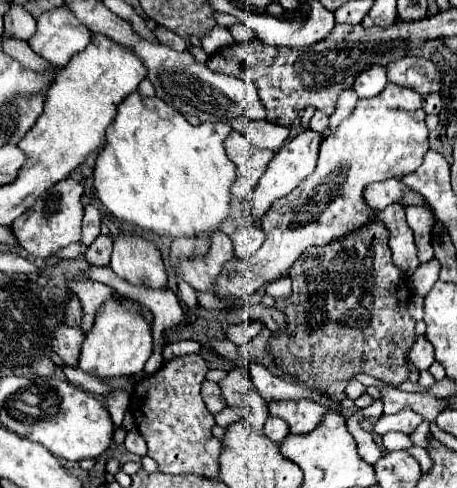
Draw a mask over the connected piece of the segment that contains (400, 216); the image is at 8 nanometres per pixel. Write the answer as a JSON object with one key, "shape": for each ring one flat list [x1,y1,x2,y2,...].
{"shape":[[388,84,380,96,360,100,354,112,324,138,314,176,294,188,286,198,274,202,272,210,268,210,264,220,260,220,260,226,266,234,262,248,250,260,246,260,246,264,232,264,230,260,224,266,220,280,216,282,218,298,232,300,250,296,266,282,282,278,292,268,296,258,308,252,308,248,320,248,328,242,340,240,372,220,384,222,390,232,392,258,396,266,410,276,418,268,420,260,416,256,412,230,404,218,404,208,388,206,382,212,372,210,368,204,364,204,364,188,372,182,404,178,412,174,412,170,416,170,416,166,420,166,424,160,428,148,428,130,418,92]]}

